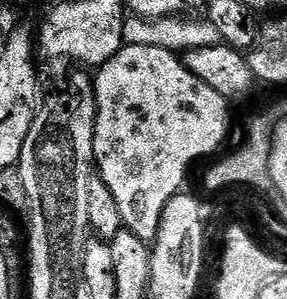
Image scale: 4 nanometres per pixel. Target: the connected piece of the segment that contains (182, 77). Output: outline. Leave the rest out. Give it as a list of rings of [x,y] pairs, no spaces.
[[[133,43],[121,48],[119,54],[111,57],[111,61],[107,61],[96,72],[95,90],[97,93],[97,120],[95,121],[95,133],[93,134],[93,158],[95,160],[95,171],[105,183],[105,189],[108,198],[117,206],[117,211],[121,214],[124,230],[135,233],[135,237],[139,237],[144,243],[152,244],[158,238],[157,230],[161,227],[161,214],[165,211],[165,206],[172,201],[177,195],[177,190],[185,183],[185,178],[189,175],[193,163],[197,163],[200,159],[208,160],[210,157],[216,156],[221,146],[225,143],[225,138],[229,135],[229,107],[230,104],[219,93],[215,93],[215,89],[211,89],[211,85],[207,85],[199,77],[195,77],[195,73],[187,70],[184,62],[180,58],[177,59],[165,47],[152,47],[149,43]]]

